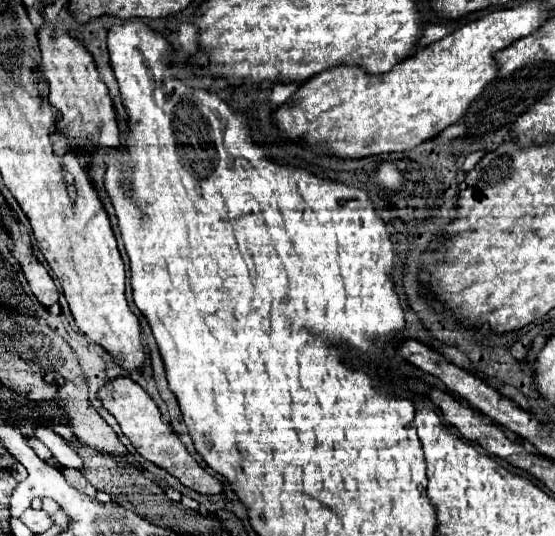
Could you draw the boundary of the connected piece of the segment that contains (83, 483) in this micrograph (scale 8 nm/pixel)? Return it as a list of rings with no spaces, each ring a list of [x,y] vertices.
[[[61,467],[61,473],[65,477],[67,483],[71,483],[75,489],[79,489],[81,493],[87,493],[91,497],[95,497],[95,487],[85,479],[85,475],[79,471],[79,469],[67,469],[67,467]]]

